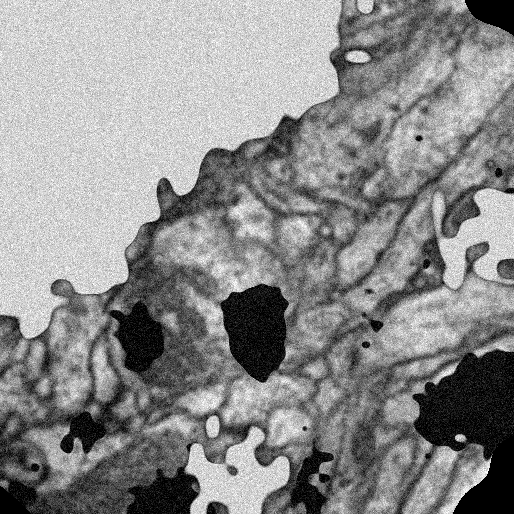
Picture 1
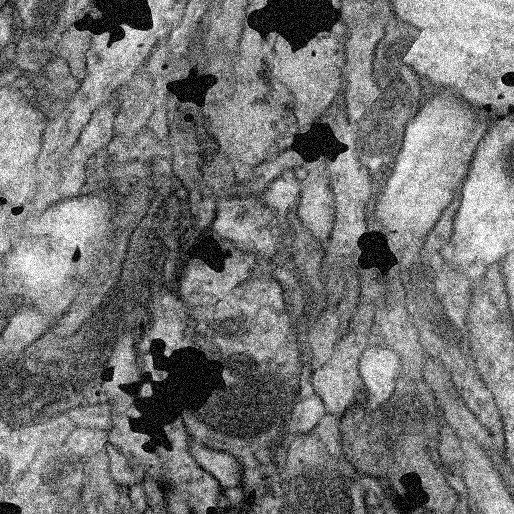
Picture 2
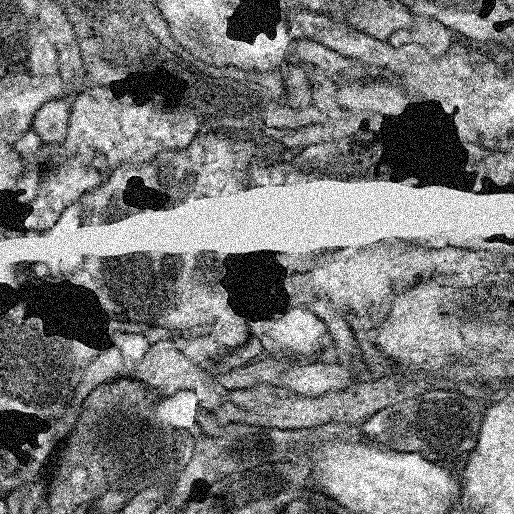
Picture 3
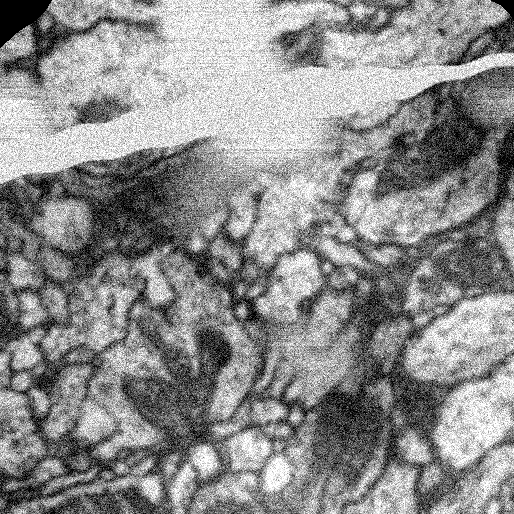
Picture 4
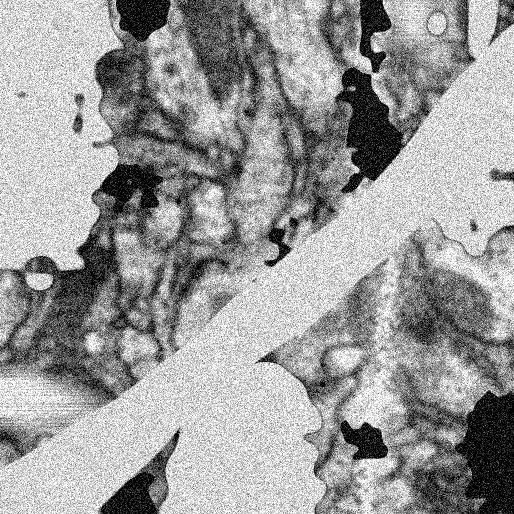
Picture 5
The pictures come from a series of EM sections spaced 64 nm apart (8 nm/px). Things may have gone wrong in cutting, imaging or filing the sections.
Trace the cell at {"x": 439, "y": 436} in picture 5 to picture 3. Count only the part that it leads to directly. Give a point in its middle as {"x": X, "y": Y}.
{"x": 52, "y": 19}

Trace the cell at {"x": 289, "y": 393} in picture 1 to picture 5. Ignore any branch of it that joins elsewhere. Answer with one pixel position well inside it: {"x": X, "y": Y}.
{"x": 136, "y": 345}

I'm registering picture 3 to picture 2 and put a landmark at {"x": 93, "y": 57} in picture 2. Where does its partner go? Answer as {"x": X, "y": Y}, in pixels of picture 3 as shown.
{"x": 412, "y": 50}

